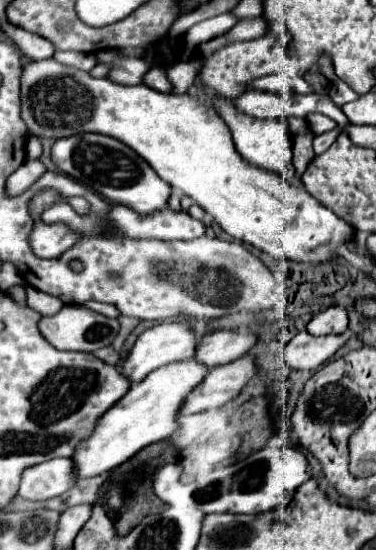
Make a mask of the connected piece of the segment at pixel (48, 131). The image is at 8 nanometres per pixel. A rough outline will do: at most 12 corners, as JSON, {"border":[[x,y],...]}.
{"border":[[59,64],[21,72],[31,136],[133,148],[235,240],[325,262],[353,238],[247,164],[189,94]]}

